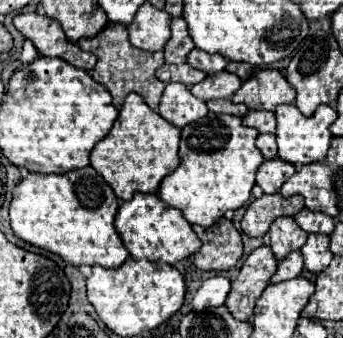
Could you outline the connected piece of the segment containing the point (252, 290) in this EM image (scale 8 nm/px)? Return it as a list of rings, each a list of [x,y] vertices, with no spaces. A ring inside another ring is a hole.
[[[270,246],[256,248],[238,272],[238,278],[232,282],[232,290],[226,298],[226,306],[238,320],[250,320],[254,314],[256,300],[260,292],[270,284],[272,274],[276,272],[276,258]]]

